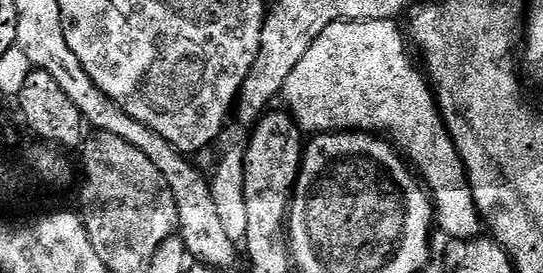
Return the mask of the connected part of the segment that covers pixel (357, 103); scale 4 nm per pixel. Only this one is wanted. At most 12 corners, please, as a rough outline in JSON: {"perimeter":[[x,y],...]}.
{"perimeter":[[394,20],[338,21],[282,96],[304,134],[386,135],[459,243],[485,222]]}

